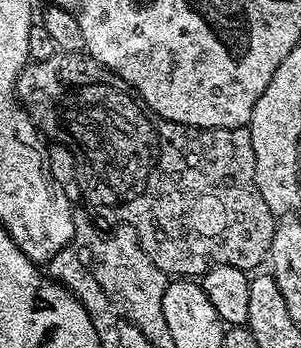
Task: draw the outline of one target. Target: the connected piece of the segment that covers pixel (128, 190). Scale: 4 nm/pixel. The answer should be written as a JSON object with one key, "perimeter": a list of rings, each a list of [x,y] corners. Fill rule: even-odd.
{"perimeter":[[[67,51],[57,52],[53,57],[43,60],[43,61],[30,61],[26,66],[24,66],[22,72],[18,76],[16,82],[16,97],[19,99],[19,102],[22,104],[23,109],[26,111],[28,116],[31,118],[31,121],[36,127],[38,127],[40,133],[47,137],[50,141],[68,147],[71,152],[73,152],[75,163],[77,164],[77,174],[78,174],[78,184],[80,190],[80,197],[82,201],[85,200],[84,207],[91,216],[100,223],[103,223],[107,226],[131,226],[133,232],[137,232],[139,237],[139,243],[141,248],[145,252],[145,256],[149,256],[149,260],[153,260],[153,264],[157,264],[157,268],[161,268],[164,274],[173,277],[173,278],[199,278],[202,277],[205,271],[209,267],[215,266],[232,266],[233,268],[241,268],[248,272],[254,271],[256,268],[254,266],[264,265],[265,259],[268,257],[271,245],[273,244],[273,232],[275,231],[275,223],[277,221],[277,215],[271,211],[269,204],[265,204],[265,199],[262,198],[261,192],[257,192],[257,180],[255,179],[255,157],[253,156],[253,140],[251,139],[251,131],[247,126],[238,126],[230,130],[229,128],[217,128],[216,130],[206,130],[205,128],[197,128],[196,126],[186,126],[185,124],[177,124],[176,122],[170,122],[164,118],[157,118],[151,112],[144,108],[143,104],[128,91],[123,92],[119,87],[120,80],[117,75],[112,70],[104,70],[102,64],[98,62],[96,58],[92,58],[86,53],[80,52],[78,54],[71,54]]]}

